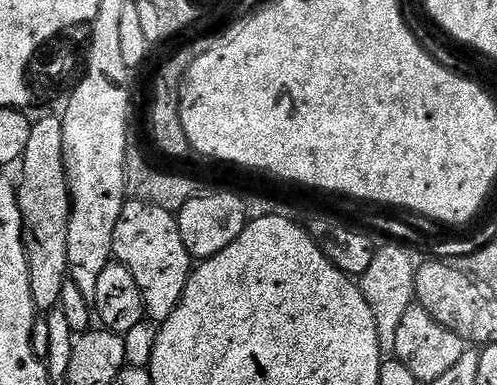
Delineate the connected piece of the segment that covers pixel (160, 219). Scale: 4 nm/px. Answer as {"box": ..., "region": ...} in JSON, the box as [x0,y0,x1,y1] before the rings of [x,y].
{"box":[112,198,192,325],"region":[[[131,198],[122,206],[112,245],[113,258],[125,265],[128,273],[136,277],[136,285],[140,285],[146,306],[146,319],[154,322],[154,325],[160,325],[172,317],[172,309],[176,309],[192,270],[192,260],[184,245],[184,237],[180,237],[175,212]]]}

